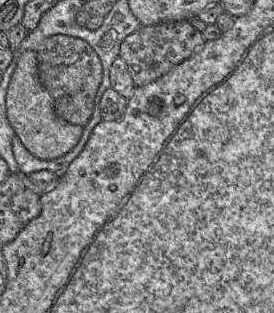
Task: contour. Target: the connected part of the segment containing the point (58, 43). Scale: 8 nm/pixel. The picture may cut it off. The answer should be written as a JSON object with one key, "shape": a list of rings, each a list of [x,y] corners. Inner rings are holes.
{"shape":[[[64,34],[49,37],[37,54],[40,81],[53,97],[56,114],[70,124],[85,127],[103,77],[99,56],[85,40]]]}

